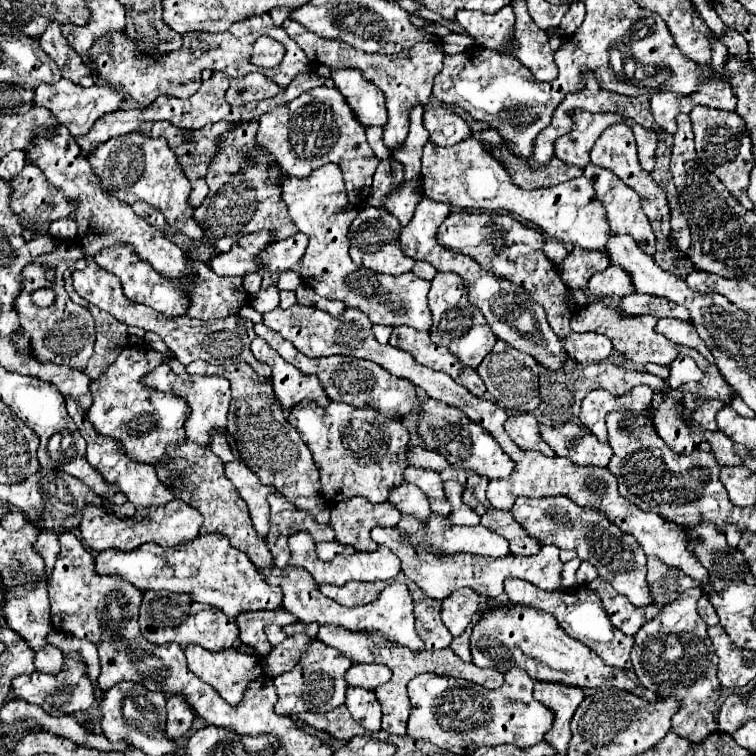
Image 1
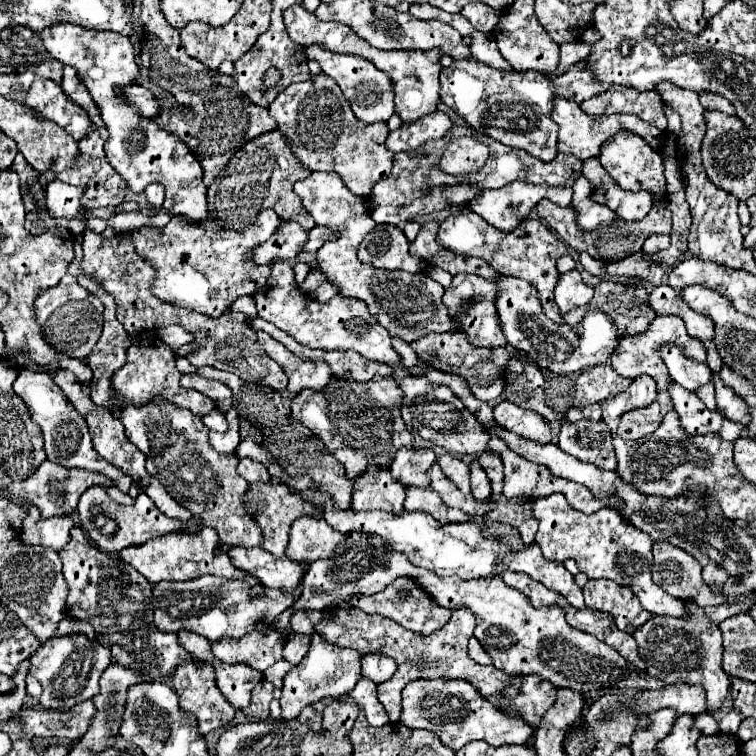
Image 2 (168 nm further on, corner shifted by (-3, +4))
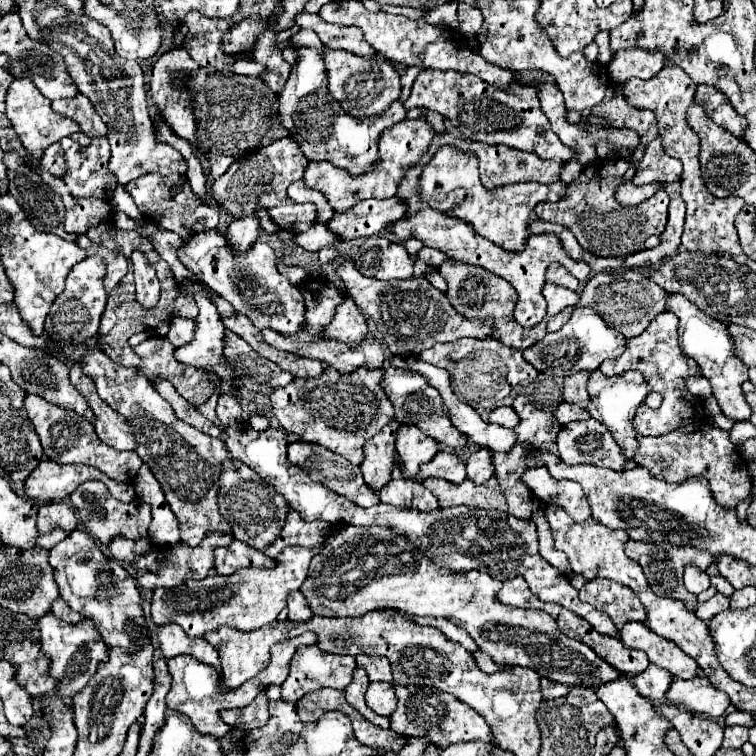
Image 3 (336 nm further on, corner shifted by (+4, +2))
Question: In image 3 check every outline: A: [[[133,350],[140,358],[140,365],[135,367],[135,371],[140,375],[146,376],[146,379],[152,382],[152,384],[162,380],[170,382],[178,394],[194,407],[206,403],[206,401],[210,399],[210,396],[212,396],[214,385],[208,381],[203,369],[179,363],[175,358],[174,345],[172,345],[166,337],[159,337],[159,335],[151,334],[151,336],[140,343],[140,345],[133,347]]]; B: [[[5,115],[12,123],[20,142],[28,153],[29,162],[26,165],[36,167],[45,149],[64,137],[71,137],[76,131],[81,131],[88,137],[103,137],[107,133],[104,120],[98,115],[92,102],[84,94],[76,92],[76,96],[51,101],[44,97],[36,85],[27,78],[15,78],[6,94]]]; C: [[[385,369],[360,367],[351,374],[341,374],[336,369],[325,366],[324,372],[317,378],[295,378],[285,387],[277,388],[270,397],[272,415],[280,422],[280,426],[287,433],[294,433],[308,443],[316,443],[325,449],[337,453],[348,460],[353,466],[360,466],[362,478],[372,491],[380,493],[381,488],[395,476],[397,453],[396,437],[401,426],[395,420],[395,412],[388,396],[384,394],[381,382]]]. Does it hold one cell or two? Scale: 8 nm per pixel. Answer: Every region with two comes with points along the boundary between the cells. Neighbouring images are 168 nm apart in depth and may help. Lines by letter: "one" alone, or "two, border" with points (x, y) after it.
A: one
B: two, border (51, 101), (51, 107), (63, 116), (71, 118), (77, 124), (79, 130)
C: two, border (394, 420), (388, 422), (363, 445), (364, 455), (360, 465)

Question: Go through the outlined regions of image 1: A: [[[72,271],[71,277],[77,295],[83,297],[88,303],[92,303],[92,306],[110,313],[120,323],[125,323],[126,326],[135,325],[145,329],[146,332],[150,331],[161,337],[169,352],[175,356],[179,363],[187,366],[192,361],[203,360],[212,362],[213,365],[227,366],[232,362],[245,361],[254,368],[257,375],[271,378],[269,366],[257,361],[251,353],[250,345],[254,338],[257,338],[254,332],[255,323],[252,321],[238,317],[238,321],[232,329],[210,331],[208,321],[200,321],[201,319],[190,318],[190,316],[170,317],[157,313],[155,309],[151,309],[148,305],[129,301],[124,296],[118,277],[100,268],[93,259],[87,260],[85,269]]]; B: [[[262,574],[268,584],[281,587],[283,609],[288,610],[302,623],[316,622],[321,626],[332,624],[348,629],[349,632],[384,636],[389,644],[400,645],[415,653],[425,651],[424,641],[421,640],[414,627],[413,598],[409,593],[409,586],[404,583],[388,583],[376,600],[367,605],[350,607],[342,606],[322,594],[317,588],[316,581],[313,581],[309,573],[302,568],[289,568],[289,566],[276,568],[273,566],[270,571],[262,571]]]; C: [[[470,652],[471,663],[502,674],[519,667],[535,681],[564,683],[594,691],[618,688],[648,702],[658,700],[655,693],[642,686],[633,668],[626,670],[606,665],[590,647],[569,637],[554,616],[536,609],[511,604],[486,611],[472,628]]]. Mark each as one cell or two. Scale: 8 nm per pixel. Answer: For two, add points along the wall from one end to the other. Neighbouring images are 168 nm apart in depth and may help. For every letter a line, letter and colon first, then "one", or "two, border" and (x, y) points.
A: one
B: one
C: one

